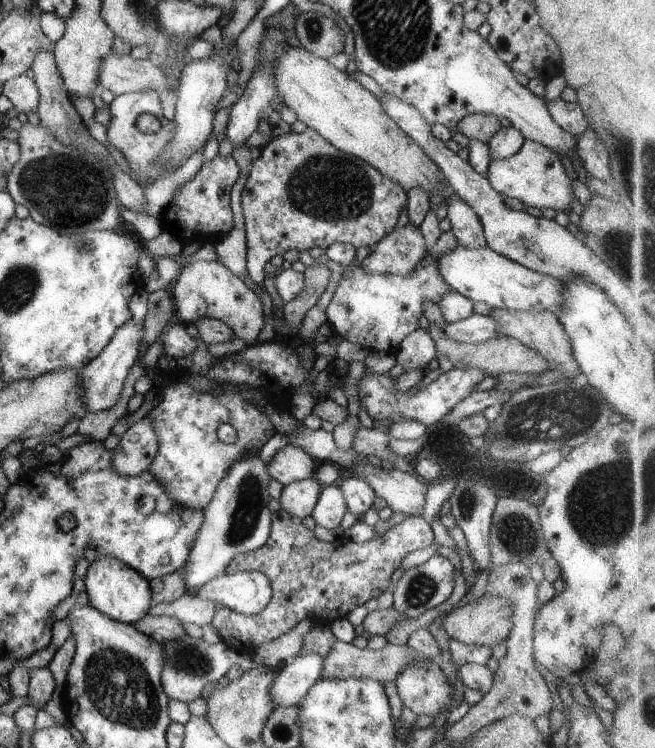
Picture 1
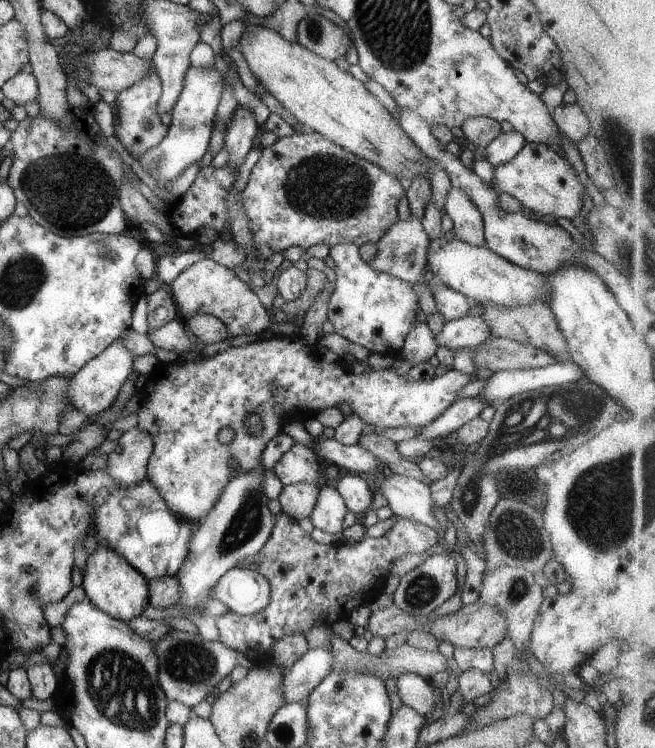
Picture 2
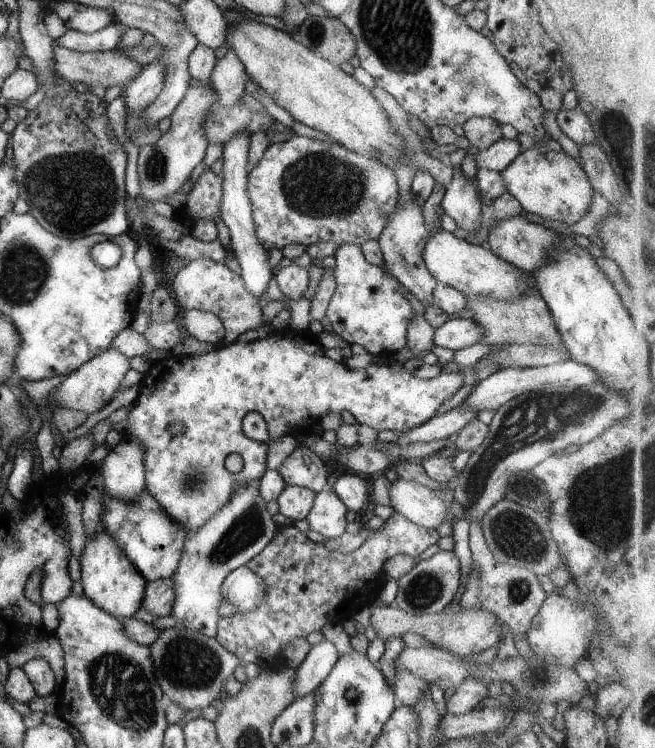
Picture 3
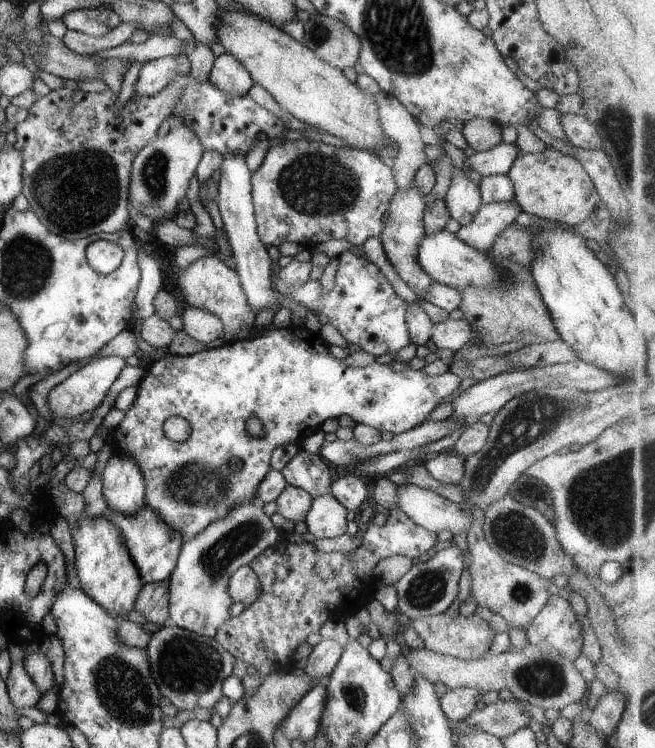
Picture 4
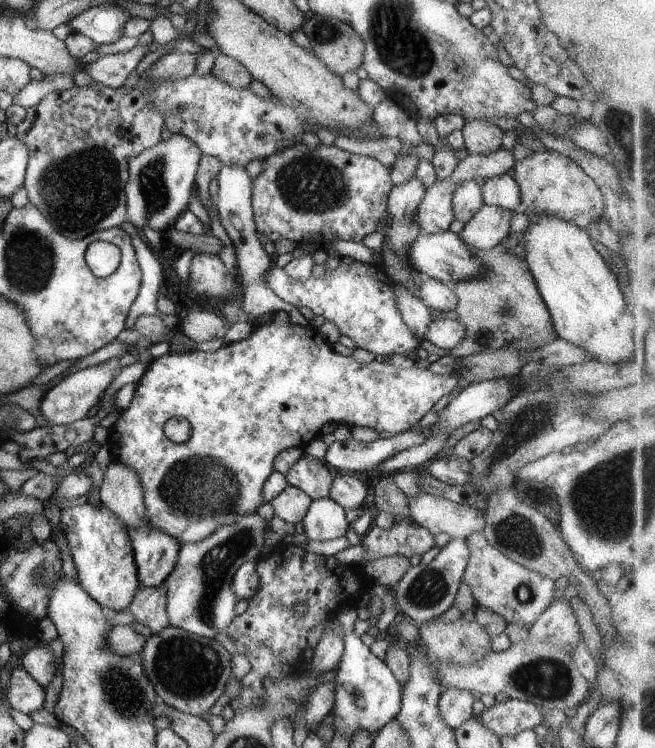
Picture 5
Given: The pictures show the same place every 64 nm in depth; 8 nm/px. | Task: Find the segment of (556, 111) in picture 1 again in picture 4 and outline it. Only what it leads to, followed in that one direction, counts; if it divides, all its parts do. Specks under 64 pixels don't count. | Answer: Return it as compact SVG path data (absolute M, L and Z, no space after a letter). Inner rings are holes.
M564 113L560 120L570 145L579 149L602 149L602 137L586 117Z

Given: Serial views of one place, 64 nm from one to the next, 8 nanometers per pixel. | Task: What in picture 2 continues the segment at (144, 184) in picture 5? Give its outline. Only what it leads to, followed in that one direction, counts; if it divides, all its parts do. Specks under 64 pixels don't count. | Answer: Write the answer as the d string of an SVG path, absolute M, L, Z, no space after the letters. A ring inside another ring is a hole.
M190 66L186 71L182 92L172 108L172 122L166 138L158 146L147 150L140 160L144 171L157 180L159 188L169 180L178 179L179 174L192 163L199 163L209 150L213 122L224 88L223 78L213 66Z

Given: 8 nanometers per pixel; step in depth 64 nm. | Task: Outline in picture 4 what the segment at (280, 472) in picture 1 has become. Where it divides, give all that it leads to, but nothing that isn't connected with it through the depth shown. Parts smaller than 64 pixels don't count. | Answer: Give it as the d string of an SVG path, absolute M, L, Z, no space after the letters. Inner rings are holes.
M301 448L298 454L280 471L288 485L309 492L313 497L330 492L329 488L334 479L330 464L317 454Z

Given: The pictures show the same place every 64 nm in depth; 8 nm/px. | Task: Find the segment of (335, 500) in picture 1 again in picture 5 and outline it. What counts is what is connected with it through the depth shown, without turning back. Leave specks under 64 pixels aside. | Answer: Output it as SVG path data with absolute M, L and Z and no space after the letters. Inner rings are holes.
M329 496L313 500L302 519L305 533L315 541L343 537L350 526L346 513L346 510Z

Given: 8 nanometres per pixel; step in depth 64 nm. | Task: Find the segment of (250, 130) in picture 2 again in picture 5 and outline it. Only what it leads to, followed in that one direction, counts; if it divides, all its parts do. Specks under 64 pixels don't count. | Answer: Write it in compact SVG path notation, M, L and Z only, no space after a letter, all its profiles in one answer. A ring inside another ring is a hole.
M223 164L218 171L219 190L214 199L221 225L226 229L234 245L237 275L242 282L243 309L246 322L252 322L261 314L276 314L284 310L289 314L290 323L303 327L312 326L310 322L298 311L293 304L287 303L268 286L267 272L274 265L275 258L266 253L262 242L258 239L252 204L253 178L250 177L246 167L237 164Z

